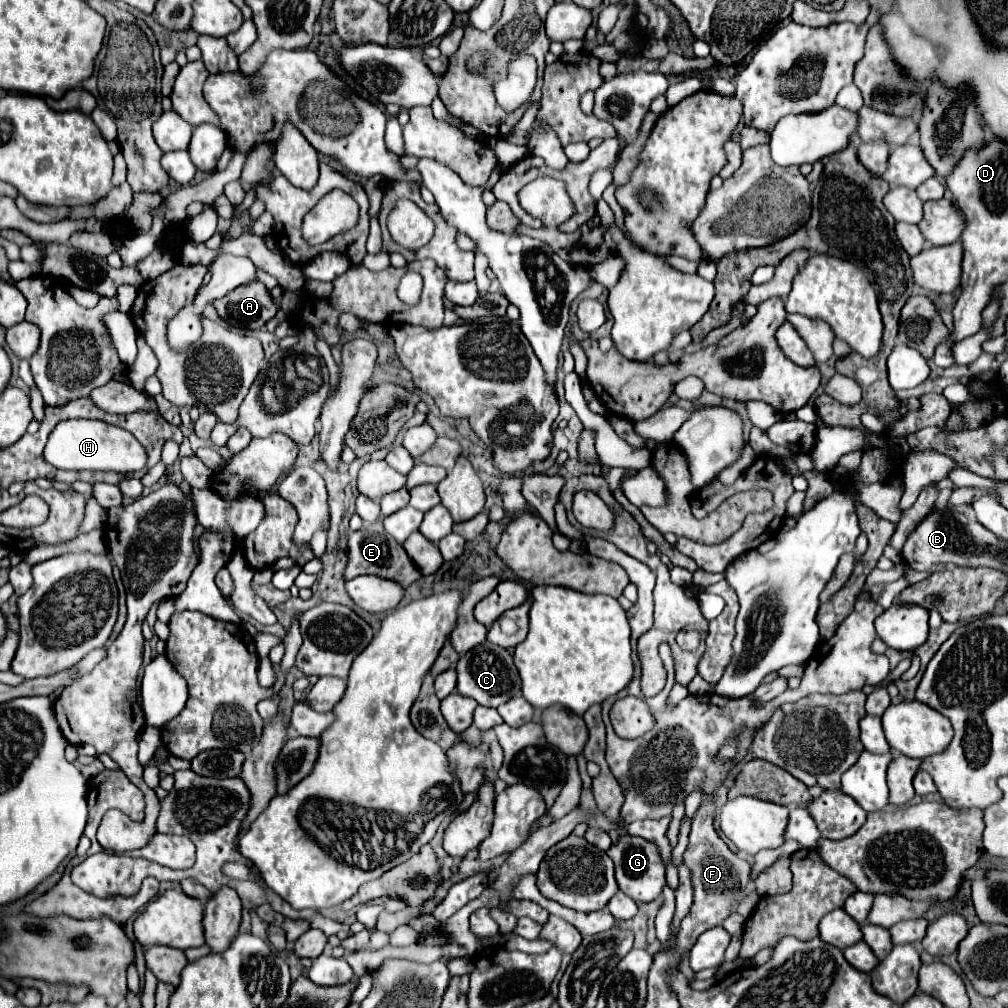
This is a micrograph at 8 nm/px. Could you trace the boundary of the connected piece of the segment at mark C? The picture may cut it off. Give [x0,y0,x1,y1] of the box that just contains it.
[456,642,520,708]

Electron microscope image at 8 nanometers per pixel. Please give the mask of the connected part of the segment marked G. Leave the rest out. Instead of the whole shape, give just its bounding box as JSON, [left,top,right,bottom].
[606,834,664,902]

